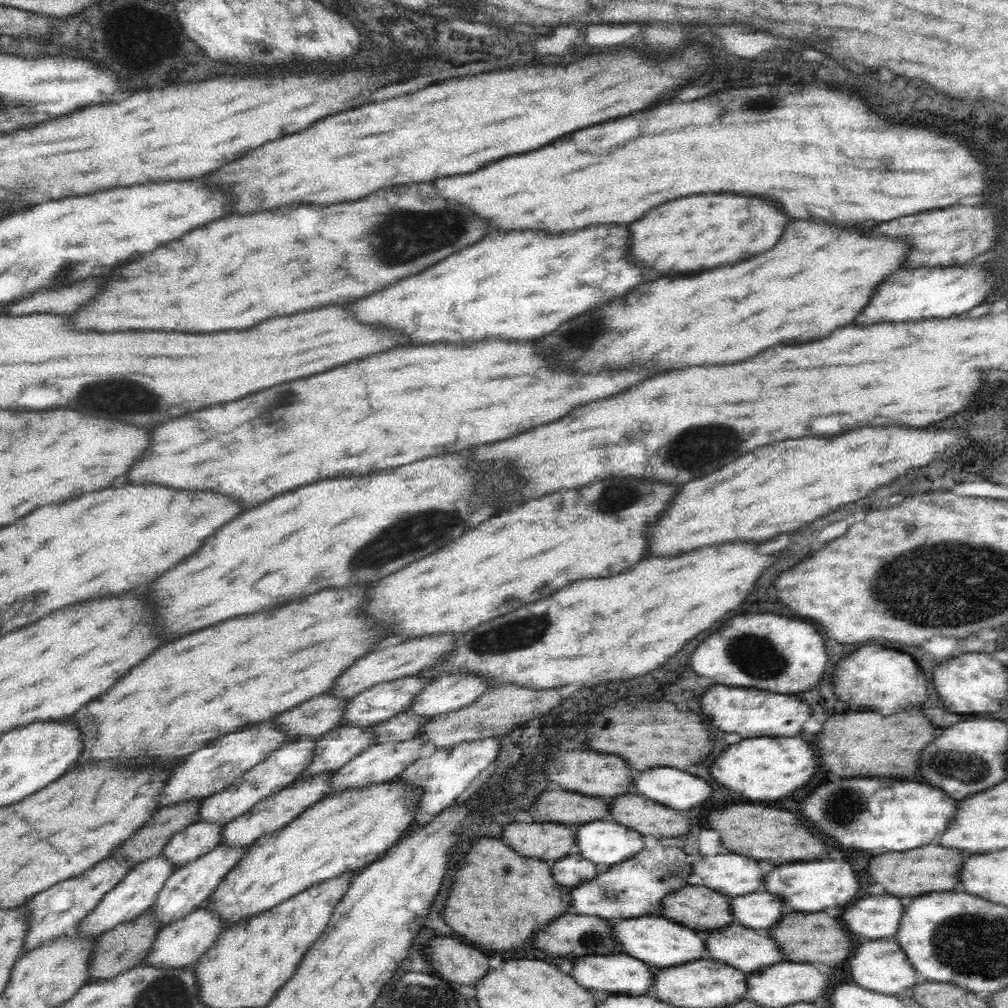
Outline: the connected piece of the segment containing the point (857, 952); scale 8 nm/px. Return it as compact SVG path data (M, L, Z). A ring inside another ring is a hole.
M893 939L868 940L860 946L854 946L843 966L846 966L845 971L852 976L854 984L878 994L898 994L902 990L907 992L920 981L910 961Z

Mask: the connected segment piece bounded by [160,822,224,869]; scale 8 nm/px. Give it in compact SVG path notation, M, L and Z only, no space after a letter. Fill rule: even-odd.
M194 822L177 832L164 845L161 856L172 868L178 868L208 854L219 845L219 832L224 829L208 822Z

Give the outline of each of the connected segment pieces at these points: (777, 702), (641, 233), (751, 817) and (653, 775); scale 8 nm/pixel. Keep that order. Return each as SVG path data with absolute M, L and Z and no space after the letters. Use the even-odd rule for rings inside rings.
M722 684L708 686L702 692L700 698L700 712L706 716L708 724L714 726L716 730L728 732L728 734L740 734L742 738L756 738L756 736L794 736L798 730L809 732L807 721L810 720L810 709L800 700L794 698L796 695L784 695L775 692L754 688L728 688Z
M690 196L674 202L666 202L658 208L652 208L640 220L628 224L628 244L626 258L640 270L648 270L656 276L678 276L686 272L710 270L722 264L738 264L748 256L770 250L786 226L786 216L778 212L770 202L744 196Z
M732 804L722 810L708 812L706 828L718 832L718 840L726 850L734 854L742 854L746 858L768 860L770 864L814 860L818 852L826 850L824 842L818 836L812 836L808 828L804 830L802 822L796 820L794 814L774 810L774 808L762 808L752 804Z
M670 766L640 769L638 774L632 775L632 785L635 795L646 796L654 803L679 812L692 808L710 794L704 780Z

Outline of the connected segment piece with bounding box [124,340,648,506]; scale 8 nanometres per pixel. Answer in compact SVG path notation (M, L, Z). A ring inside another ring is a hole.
M488 340L482 344L476 344L474 348L454 348L454 346L418 346L418 348L392 348L374 356L366 356L360 360L350 361L344 366L338 366L330 372L322 372L316 376L302 377L302 380L292 380L288 384L278 384L274 388L266 388L244 396L242 400L210 406L206 410L192 412L192 416L182 416L174 418L166 424L156 426L150 436L148 436L148 446L144 450L144 456L138 456L136 462L130 466L128 474L124 476L126 484L136 484L136 486L164 486L172 490L182 490L182 492L208 492L208 494L220 494L226 498L232 498L244 506L258 506L276 494L284 494L288 490L318 482L318 480L332 480L332 478L350 478L350 476L366 476L374 474L378 470L390 470L398 466L406 466L424 458L432 456L444 456L448 452L460 452L470 446L478 444L488 444L496 440L504 440L506 436L520 434L528 428L554 422L562 418L568 410L576 408L578 404L586 404L590 400L598 400L602 396L612 396L612 392L620 392L622 388L628 388L648 376L632 370L632 372L614 372L614 374L600 374L600 376L574 376L568 374L566 370L552 370L552 366L544 360L540 360L530 346L524 344L508 344L502 340ZM204 432L210 438L198 438L196 434Z

